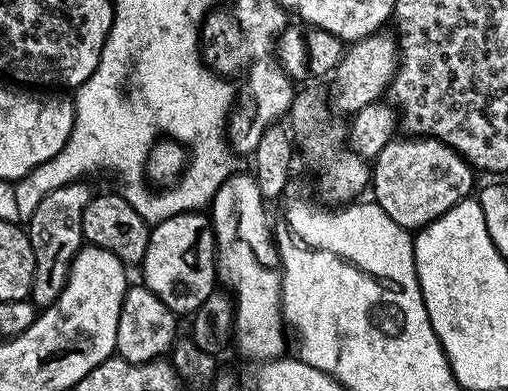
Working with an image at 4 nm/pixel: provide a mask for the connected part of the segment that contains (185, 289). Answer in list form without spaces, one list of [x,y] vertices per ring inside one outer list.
[[[205,212],[181,213],[157,222],[151,228],[148,251],[140,266],[146,288],[175,315],[193,315],[216,289],[214,226]]]

